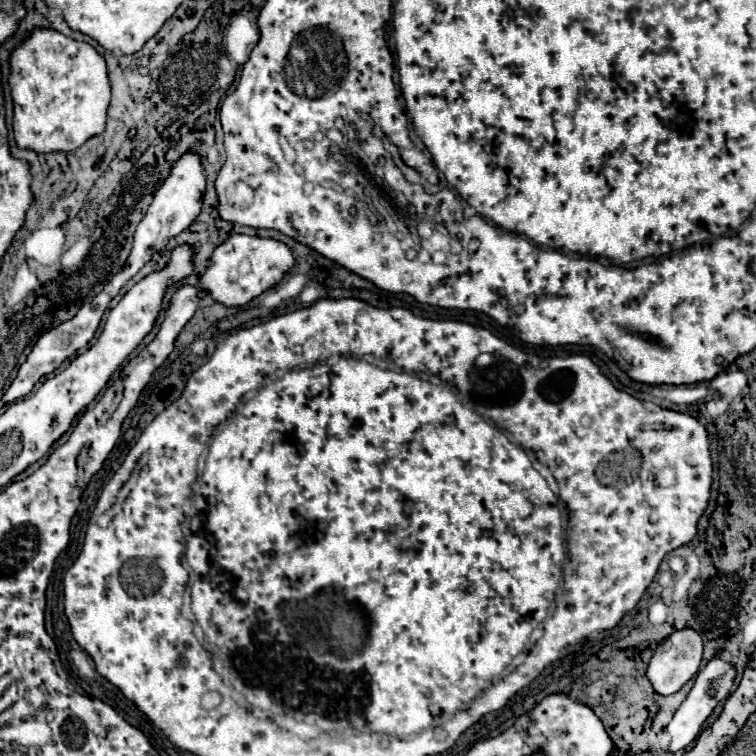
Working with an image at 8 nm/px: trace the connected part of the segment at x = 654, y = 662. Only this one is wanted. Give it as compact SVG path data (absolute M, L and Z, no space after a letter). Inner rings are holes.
M684 628L668 636L650 658L646 678L660 696L676 694L702 662L702 638L698 632Z

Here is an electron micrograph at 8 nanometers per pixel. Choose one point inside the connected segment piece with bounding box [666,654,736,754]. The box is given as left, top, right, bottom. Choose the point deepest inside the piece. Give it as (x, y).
(714, 683)

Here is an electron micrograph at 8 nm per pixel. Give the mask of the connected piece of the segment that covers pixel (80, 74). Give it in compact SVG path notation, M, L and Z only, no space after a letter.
M36 30L12 52L10 70L10 88L14 98L14 138L18 148L30 148L34 152L70 152L104 132L106 112L112 96L108 68L106 60L88 42L72 40L56 30Z

